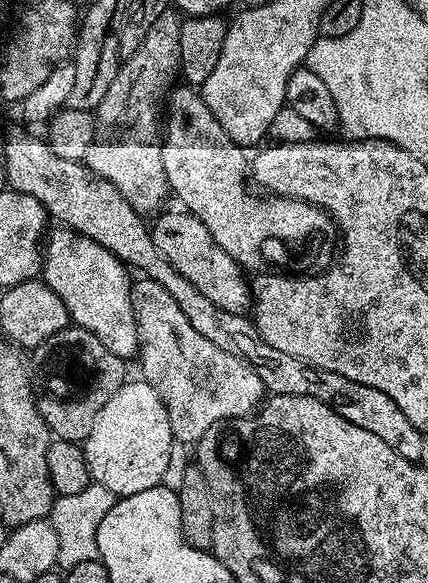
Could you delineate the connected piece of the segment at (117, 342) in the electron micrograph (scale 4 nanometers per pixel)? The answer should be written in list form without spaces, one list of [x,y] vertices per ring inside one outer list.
[[[70,228],[55,229],[59,230],[52,229],[45,242],[45,261],[41,266],[42,281],[67,305],[70,321],[74,325],[93,332],[93,336],[97,336],[97,340],[101,340],[101,344],[105,344],[105,348],[109,348],[109,352],[113,352],[119,358],[130,360],[134,354],[136,357],[140,353],[141,343],[133,301],[133,282],[132,279],[127,279],[128,267],[115,255],[110,254],[104,246],[86,238],[84,234],[77,234]]]

